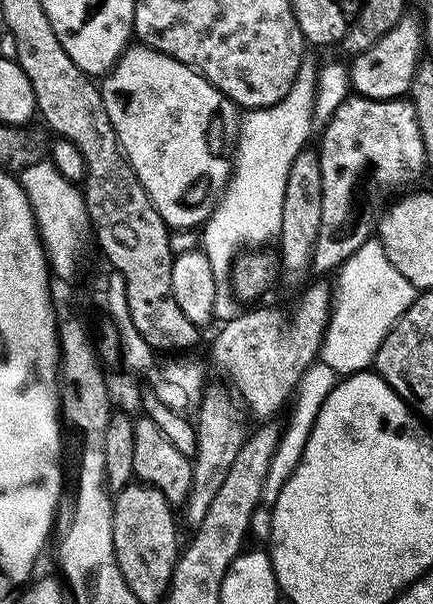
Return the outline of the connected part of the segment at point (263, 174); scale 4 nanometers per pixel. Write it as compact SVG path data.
M304 59L299 68L299 74L297 79L293 83L293 87L289 91L289 95L285 95L285 99L281 99L281 103L277 103L273 107L265 107L264 109L253 109L244 112L241 117L241 124L237 130L237 154L239 153L239 158L236 156L233 161L233 168L231 171L231 180L227 183L227 190L224 191L222 197L219 198L217 207L211 212L211 218L208 219L204 225L201 226L201 250L204 255L209 259L209 264L213 269L213 279L219 287L226 286L231 279L231 270L237 260L237 258L250 245L263 245L266 241L274 242L279 236L281 231L281 203L285 199L285 179L289 179L289 167L293 167L293 159L297 159L297 155L301 150L308 148L309 142L307 141L311 137L311 124L317 121L315 116L315 79L317 76L317 65L311 62L311 59Z

